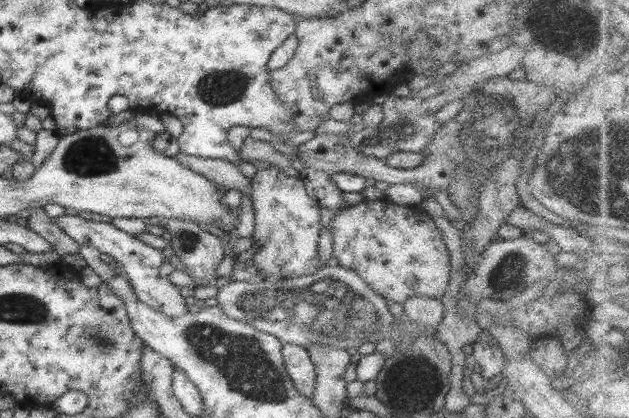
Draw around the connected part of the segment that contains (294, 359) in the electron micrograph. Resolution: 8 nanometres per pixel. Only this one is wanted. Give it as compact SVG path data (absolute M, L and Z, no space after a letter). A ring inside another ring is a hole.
M282 344L280 354L284 370L295 389L299 391L299 395L311 399L313 397L315 370L306 349L297 344Z

